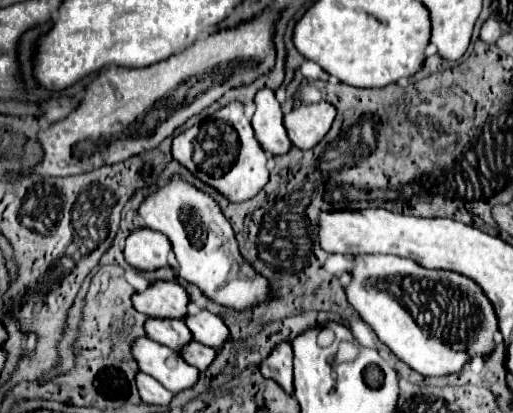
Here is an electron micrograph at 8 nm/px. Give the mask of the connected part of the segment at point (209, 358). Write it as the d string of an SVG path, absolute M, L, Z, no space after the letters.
M195 340L191 344L187 344L187 348L183 348L183 360L187 364L195 366L201 372L207 370L215 358L217 358L215 348L207 348L207 346L203 346L203 344L195 342Z

